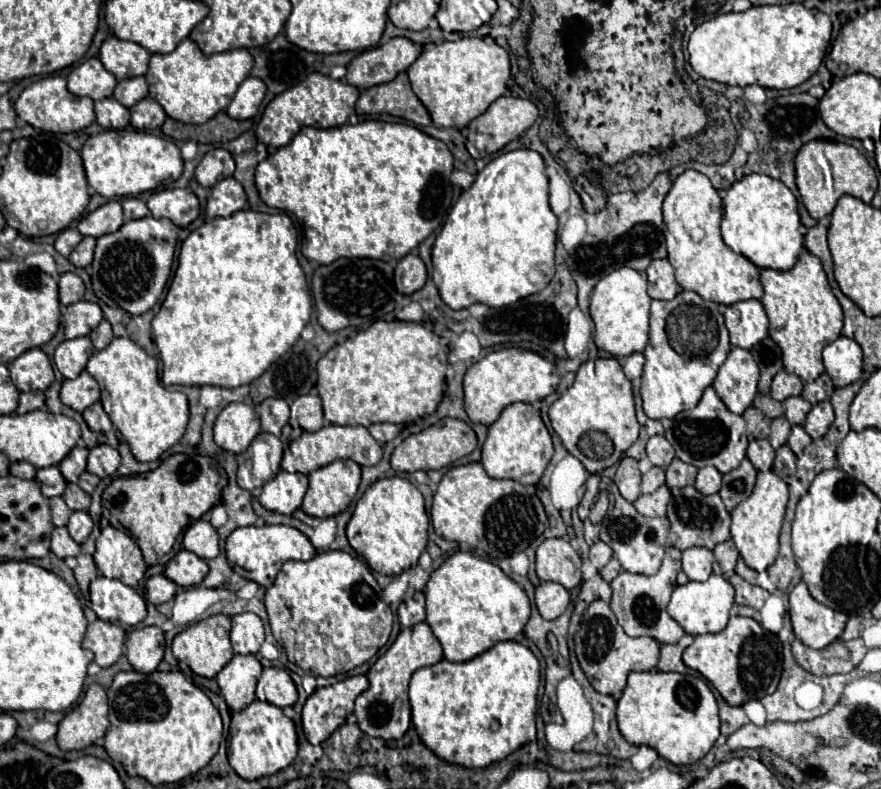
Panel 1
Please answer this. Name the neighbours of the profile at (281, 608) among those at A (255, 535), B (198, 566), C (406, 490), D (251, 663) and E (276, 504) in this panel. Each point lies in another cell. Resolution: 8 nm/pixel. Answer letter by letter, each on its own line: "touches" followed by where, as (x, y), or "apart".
A: touches (290, 560)
B: apart
C: touches (365, 561)
D: apart
E: apart

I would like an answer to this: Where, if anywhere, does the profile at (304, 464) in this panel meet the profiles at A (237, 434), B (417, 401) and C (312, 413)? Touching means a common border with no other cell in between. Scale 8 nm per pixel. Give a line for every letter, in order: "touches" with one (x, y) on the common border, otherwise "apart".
A: apart
B: touches (346, 425)
C: touches (316, 430)

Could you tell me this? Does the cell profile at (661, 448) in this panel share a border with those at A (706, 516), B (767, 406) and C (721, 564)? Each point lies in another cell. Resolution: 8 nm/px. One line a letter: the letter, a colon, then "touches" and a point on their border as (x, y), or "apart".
A: apart
B: apart
C: apart

